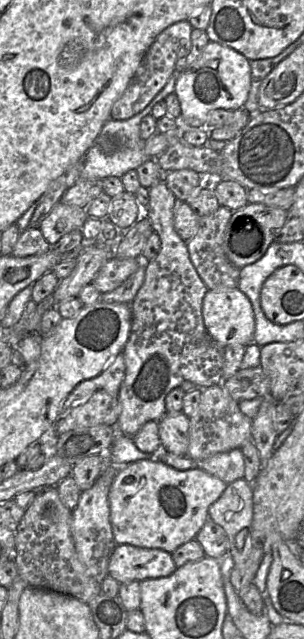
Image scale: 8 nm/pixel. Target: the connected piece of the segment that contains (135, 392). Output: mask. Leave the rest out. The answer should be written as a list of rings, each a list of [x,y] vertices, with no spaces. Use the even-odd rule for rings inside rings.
[[[164,180],[149,189],[149,204],[143,215],[151,222],[152,228],[161,240],[158,255],[148,262],[144,282],[130,304],[132,313],[131,331],[122,351],[125,362],[125,375],[122,380],[118,401],[120,414],[116,428],[132,438],[148,421],[159,421],[166,414],[165,397],[183,382],[194,383],[199,389],[223,382],[223,349],[208,334],[202,316],[203,298],[208,288],[193,266],[187,247],[174,228],[176,198]]]

